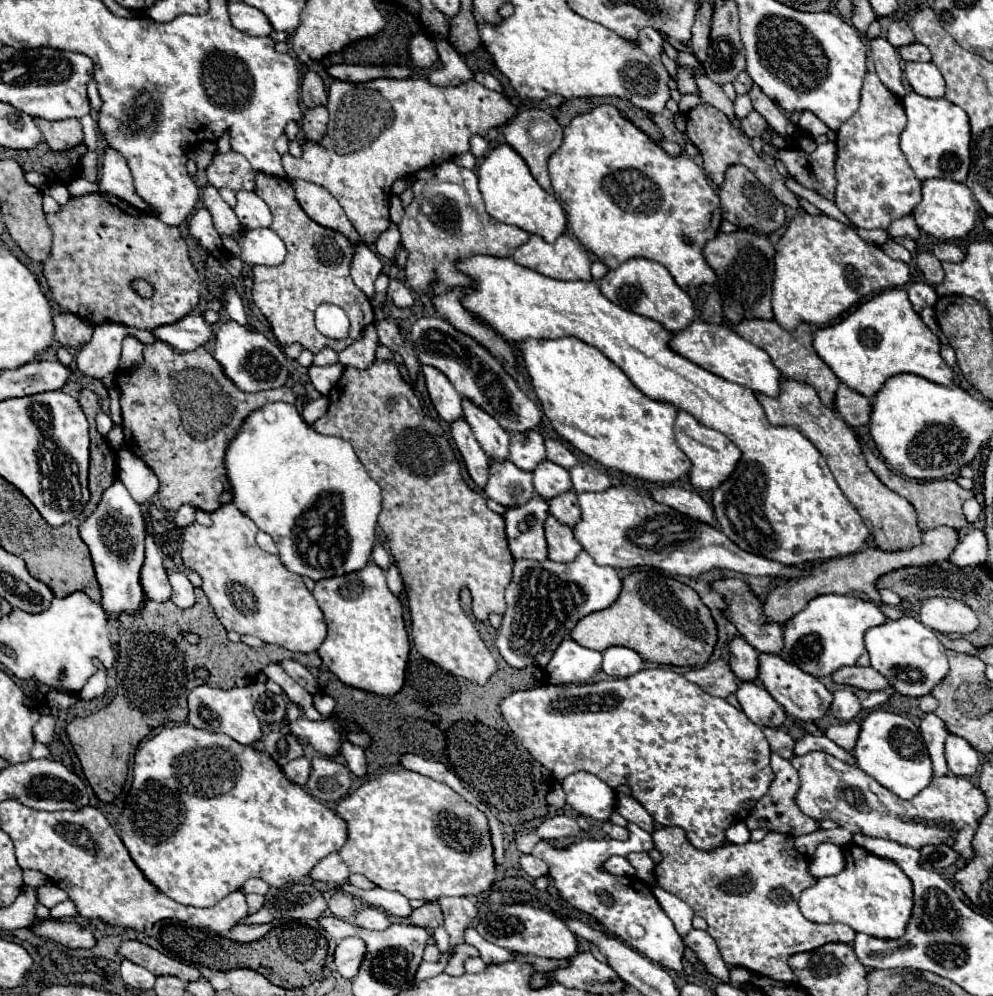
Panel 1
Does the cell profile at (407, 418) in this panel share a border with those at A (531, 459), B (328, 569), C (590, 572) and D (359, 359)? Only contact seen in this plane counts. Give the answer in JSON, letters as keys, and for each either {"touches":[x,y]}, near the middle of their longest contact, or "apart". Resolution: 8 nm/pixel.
{"A":"apart","B":{"touches":[361,464]},"C":{"touches":[507,587]},"D":{"touches":[361,368]}}

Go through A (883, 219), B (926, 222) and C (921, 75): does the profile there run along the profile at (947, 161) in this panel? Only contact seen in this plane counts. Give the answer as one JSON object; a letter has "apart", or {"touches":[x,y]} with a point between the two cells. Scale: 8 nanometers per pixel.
{"A":{"touches":[901,147]},"B":{"touches":[943,178]},"C":{"touches":[926,96]}}

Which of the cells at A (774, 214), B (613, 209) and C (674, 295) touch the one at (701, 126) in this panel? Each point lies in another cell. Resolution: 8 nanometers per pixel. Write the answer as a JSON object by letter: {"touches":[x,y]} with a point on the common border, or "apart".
{"A":{"touches":[757,179]},"B":{"touches":[708,178]},"C":"apart"}

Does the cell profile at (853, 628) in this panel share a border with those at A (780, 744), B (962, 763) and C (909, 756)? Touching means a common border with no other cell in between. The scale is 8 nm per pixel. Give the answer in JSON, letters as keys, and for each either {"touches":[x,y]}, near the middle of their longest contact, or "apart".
{"A":"apart","B":"apart","C":"apart"}

